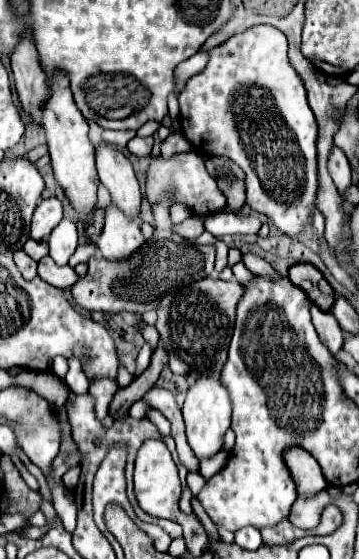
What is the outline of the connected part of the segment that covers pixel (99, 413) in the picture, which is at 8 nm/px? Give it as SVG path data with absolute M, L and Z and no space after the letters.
M97 379L91 383L89 393L95 399L95 417L99 421L107 417L107 409L109 409L109 403L111 403L115 391L117 391L117 383L113 383L111 379Z

